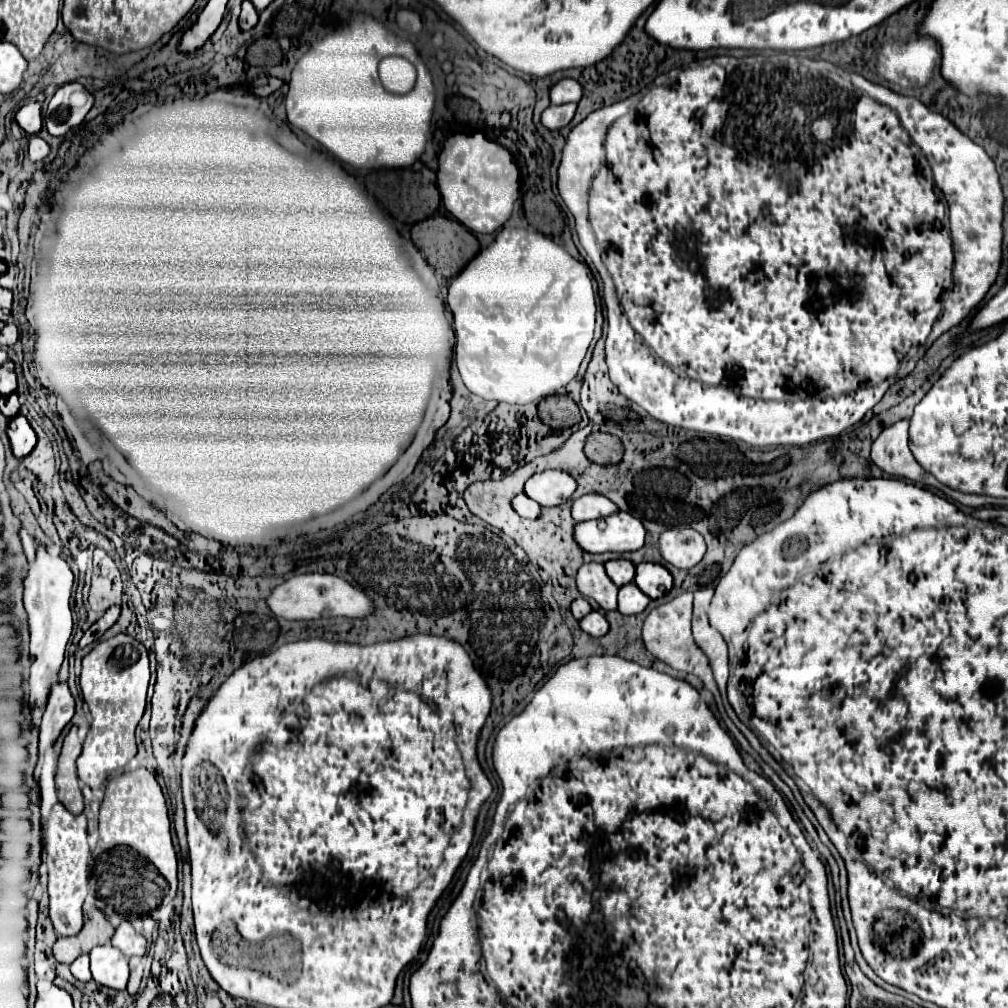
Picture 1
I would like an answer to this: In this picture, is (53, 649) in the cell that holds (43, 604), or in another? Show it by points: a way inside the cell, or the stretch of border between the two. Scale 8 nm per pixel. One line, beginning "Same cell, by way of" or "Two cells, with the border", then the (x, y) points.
Same cell, by way of (53, 623)

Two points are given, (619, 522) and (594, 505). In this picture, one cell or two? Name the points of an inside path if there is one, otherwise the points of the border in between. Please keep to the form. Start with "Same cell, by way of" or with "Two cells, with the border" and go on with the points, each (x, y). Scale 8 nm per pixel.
Two cells, with the border (577, 522), (591, 521), (602, 517), (609, 517), (612, 513), (617, 513), (619, 510)

